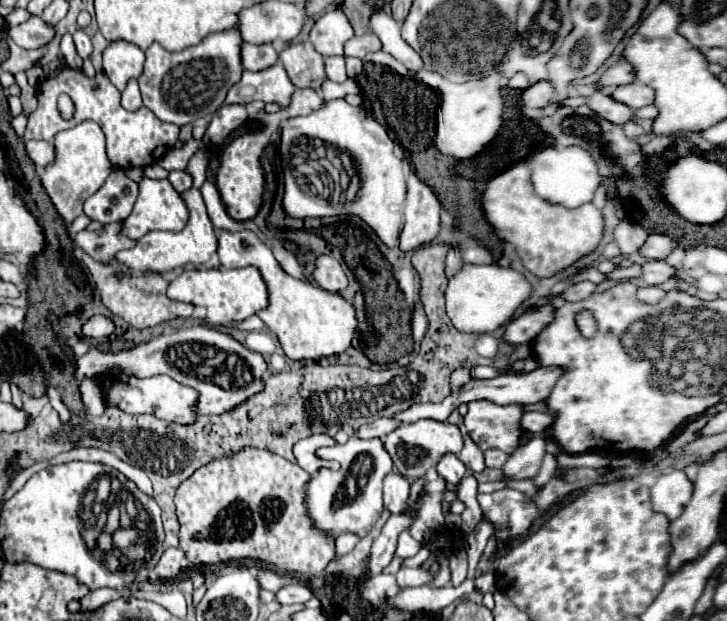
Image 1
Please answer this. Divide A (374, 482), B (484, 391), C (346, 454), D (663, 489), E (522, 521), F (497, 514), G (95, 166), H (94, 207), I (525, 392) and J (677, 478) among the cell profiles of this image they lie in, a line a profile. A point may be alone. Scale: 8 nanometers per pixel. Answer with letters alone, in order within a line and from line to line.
A C
B I
D J
E F
G
H

